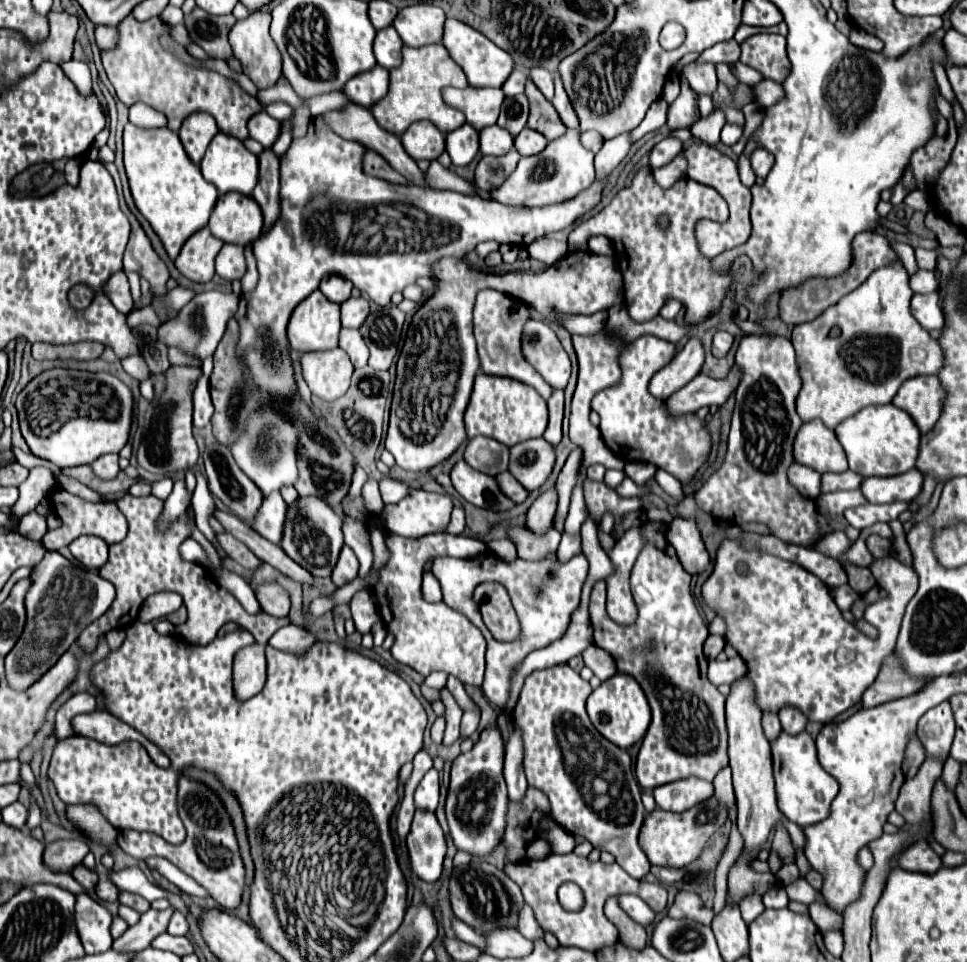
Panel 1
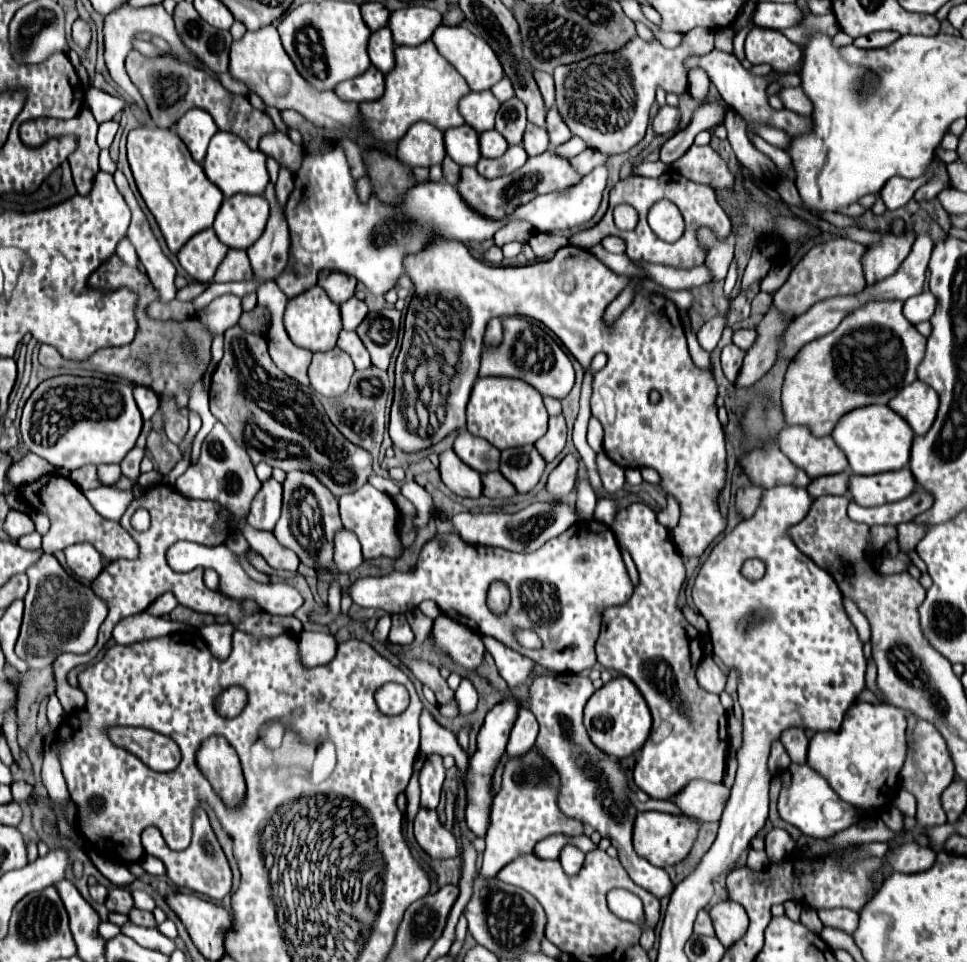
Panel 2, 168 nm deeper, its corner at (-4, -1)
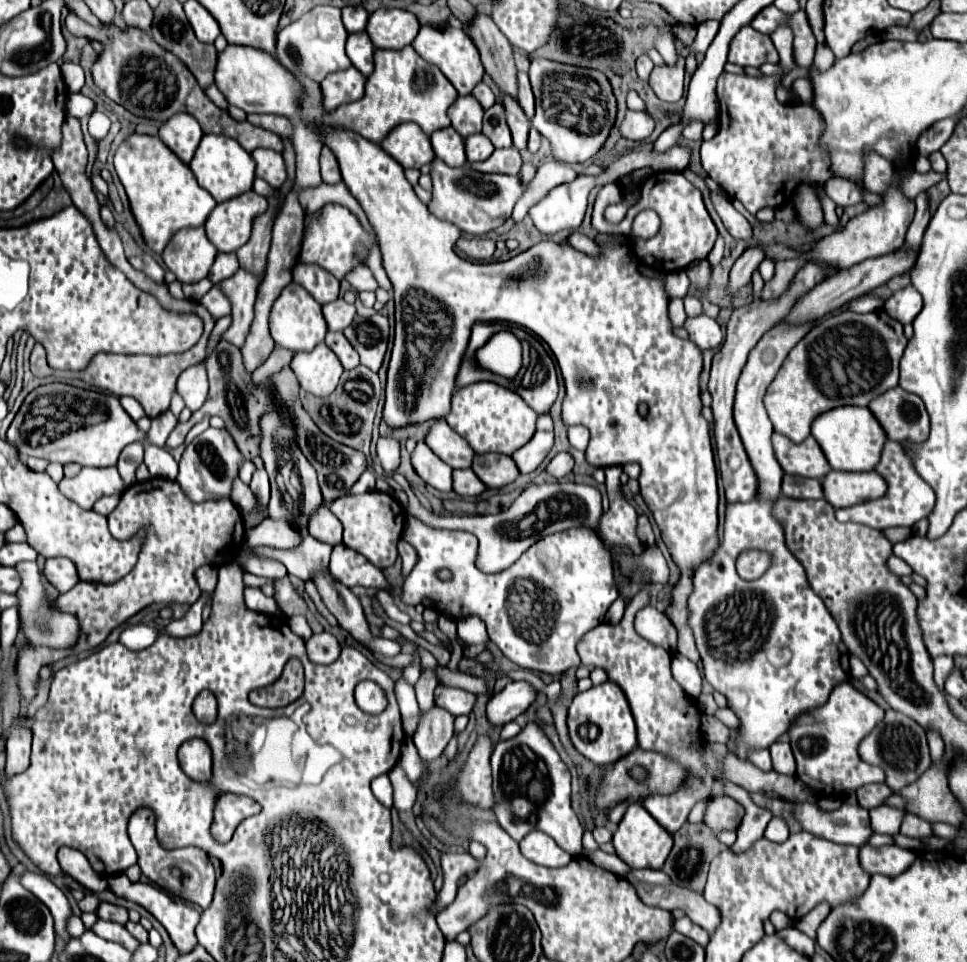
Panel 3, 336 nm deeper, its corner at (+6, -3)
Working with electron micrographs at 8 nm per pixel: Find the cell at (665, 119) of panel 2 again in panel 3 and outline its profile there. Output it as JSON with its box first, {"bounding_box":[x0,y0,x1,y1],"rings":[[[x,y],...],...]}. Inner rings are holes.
{"bounding_box":[620,111,654,141],"rings":[[[628,111],[622,125],[620,125],[620,133],[626,139],[634,139],[634,141],[642,141],[648,139],[654,131],[654,119],[648,113],[640,113],[640,111]]]}

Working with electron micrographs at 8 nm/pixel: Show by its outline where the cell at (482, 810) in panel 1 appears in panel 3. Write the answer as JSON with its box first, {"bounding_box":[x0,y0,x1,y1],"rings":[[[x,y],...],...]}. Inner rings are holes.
{"bounding_box":[486,681,536,727],"rings":[[[526,681],[508,683],[500,693],[496,693],[488,701],[486,717],[490,725],[500,727],[514,721],[520,713],[524,713],[530,707],[534,697],[536,697],[536,691]]]}

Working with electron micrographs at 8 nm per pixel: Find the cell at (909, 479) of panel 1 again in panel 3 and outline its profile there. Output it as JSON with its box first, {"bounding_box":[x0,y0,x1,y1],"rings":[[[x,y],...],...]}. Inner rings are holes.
{"bounding_box":[824,471,888,507],"rings":[[[830,471],[824,477],[824,497],[834,507],[852,507],[870,499],[880,499],[888,491],[886,479],[876,471],[846,473]]]}

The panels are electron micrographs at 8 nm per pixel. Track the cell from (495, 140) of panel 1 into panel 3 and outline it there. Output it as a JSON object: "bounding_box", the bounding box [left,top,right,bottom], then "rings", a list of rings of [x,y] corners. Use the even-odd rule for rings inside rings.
{"bounding_box":[466,133,494,163],"rings":[[[482,133],[466,137],[466,157],[468,157],[468,163],[484,161],[484,159],[488,159],[492,155],[492,151],[494,151],[494,145],[490,145],[490,139],[486,139]]]}

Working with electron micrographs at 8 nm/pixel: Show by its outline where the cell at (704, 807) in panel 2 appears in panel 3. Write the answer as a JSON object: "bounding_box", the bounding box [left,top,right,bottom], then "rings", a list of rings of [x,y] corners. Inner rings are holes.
{"bounding_box":[704,797,744,831],"rings":[[[710,797],[704,811],[704,823],[714,831],[736,829],[744,817],[744,807],[732,797]]]}

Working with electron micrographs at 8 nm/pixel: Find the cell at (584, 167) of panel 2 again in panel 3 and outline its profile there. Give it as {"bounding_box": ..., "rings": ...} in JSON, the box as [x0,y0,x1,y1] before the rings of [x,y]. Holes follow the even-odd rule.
{"bounding_box":[512,159,578,223],"rings":[[[550,159],[546,161],[544,165],[538,167],[538,173],[536,177],[530,181],[526,193],[520,197],[520,201],[516,203],[514,207],[514,213],[512,213],[512,221],[514,223],[520,223],[526,213],[528,213],[528,207],[534,205],[534,201],[542,199],[552,187],[560,185],[560,183],[570,183],[578,177],[578,173],[568,165],[568,163],[562,163],[562,161],[556,161],[556,159]]]}

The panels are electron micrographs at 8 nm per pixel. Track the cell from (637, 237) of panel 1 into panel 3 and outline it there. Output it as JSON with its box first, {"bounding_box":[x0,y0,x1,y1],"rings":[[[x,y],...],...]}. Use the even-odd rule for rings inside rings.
{"bounding_box":[592,171,718,273],"rings":[[[654,171],[654,173],[650,173],[642,181],[638,199],[636,199],[634,205],[630,205],[624,221],[618,223],[618,225],[610,225],[604,219],[604,209],[606,209],[606,205],[610,205],[614,201],[622,201],[622,199],[624,199],[622,187],[618,187],[616,183],[604,185],[600,189],[598,197],[596,197],[596,203],[594,203],[592,227],[598,233],[606,233],[608,231],[608,233],[620,233],[620,235],[630,237],[632,245],[634,245],[632,249],[634,249],[634,255],[638,257],[638,261],[654,267],[656,271],[662,271],[662,273],[680,271],[680,269],[686,269],[692,261],[706,259],[710,249],[714,247],[714,241],[718,239],[716,225],[712,223],[712,219],[710,219],[710,215],[708,215],[708,211],[704,207],[702,193],[682,173],[670,173],[670,171]],[[644,209],[654,209],[660,215],[660,219],[662,219],[660,233],[656,237],[652,237],[652,239],[638,239],[632,233],[632,221]]]}

